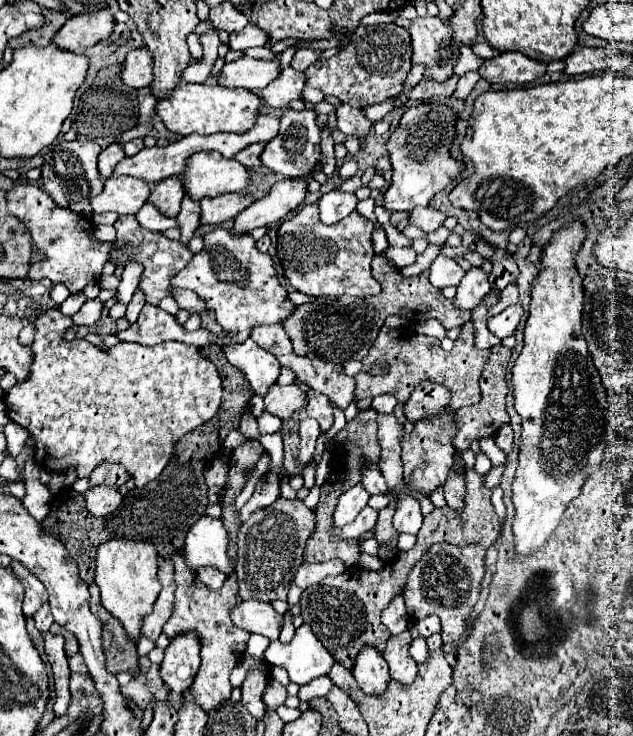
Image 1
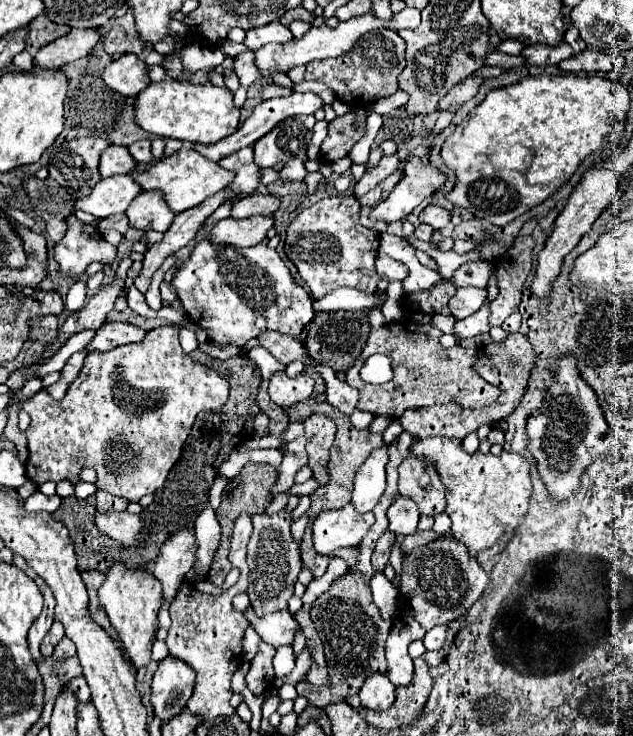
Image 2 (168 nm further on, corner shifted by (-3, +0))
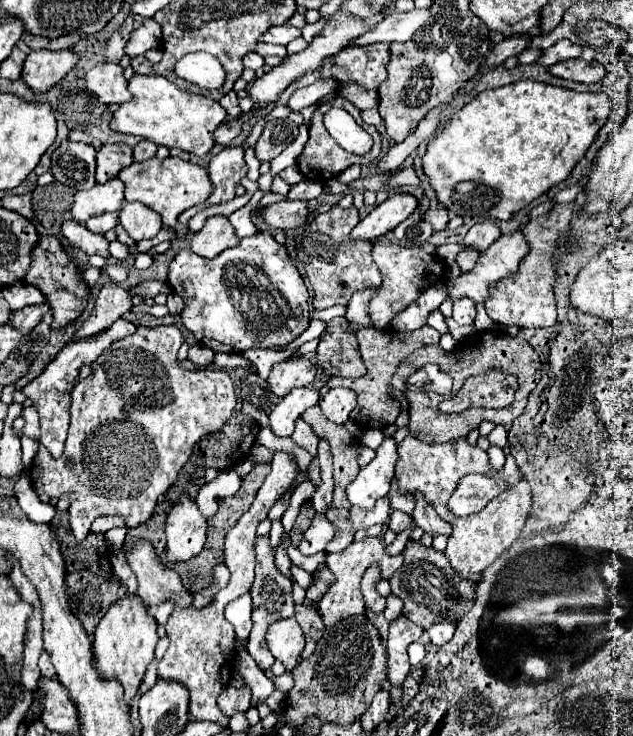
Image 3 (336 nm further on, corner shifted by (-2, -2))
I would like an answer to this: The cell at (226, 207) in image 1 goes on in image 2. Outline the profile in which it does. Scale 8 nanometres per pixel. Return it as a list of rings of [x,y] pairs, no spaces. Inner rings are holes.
[[[253,193],[247,197],[241,197],[233,203],[231,217],[233,219],[247,219],[255,215],[275,215],[281,207],[281,199],[277,195],[261,195]]]

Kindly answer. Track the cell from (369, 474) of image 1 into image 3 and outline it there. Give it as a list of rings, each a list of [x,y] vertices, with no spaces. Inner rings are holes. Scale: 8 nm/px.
[[[392,511],[390,513],[390,519],[388,519],[388,527],[394,531],[394,533],[402,533],[404,529],[408,529],[412,525],[412,517],[404,511]]]

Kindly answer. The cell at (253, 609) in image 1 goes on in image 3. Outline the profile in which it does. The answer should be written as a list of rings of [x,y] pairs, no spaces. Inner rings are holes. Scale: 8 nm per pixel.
[[[294,617],[274,621],[266,633],[270,653],[284,663],[286,669],[294,669],[304,649],[304,633]]]

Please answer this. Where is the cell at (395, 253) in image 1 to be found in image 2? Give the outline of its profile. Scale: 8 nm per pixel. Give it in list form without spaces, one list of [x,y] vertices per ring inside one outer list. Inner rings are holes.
[[[385,253],[377,255],[377,275],[385,281],[403,281],[409,275],[409,269],[405,263],[391,259]]]

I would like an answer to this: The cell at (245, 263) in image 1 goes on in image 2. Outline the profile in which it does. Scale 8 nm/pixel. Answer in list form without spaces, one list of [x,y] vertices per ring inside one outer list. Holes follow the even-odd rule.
[[[267,239],[247,249],[231,245],[219,247],[201,241],[193,247],[189,259],[175,271],[171,285],[189,321],[205,329],[209,341],[215,343],[243,347],[263,331],[279,331],[297,337],[315,315],[307,289],[295,283],[279,253],[267,247]]]

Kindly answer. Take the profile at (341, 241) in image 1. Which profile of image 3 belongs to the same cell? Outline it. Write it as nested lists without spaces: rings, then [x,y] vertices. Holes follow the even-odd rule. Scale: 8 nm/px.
[[[334,205],[330,211],[320,213],[314,221],[304,229],[298,239],[298,259],[304,263],[308,281],[314,289],[314,307],[328,309],[332,305],[348,305],[350,297],[366,287],[380,285],[380,271],[372,261],[372,243],[370,241],[354,241],[350,239],[350,231],[358,225],[358,209],[342,209]]]

